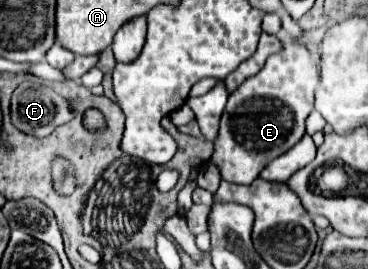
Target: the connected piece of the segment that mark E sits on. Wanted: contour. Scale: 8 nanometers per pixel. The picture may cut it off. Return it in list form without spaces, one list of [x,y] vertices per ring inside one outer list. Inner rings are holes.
[[[284,38],[282,50],[272,54],[258,74],[244,80],[228,96],[212,154],[212,164],[218,166],[222,178],[234,184],[252,184],[270,160],[288,152],[304,136],[304,120],[314,108],[316,88],[318,66],[310,50]]]

